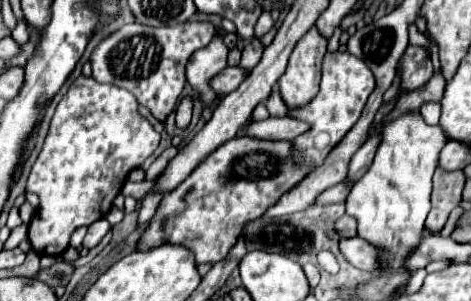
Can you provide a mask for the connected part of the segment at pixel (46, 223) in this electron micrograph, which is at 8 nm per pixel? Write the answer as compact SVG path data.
M83 75L77 77L55 109L45 145L27 181L27 191L37 193L41 199L39 211L33 215L29 225L31 247L39 255L41 253L51 257L61 255L69 247L69 239L77 227L91 225L109 213L113 199L121 191L129 171L137 169L157 149L159 139L161 137L151 127L151 123L139 115L137 99L133 99L129 91L97 83L93 77L83 77Z

